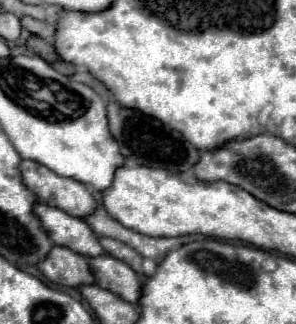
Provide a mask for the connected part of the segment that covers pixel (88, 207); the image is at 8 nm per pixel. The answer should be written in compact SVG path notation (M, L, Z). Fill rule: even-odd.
M22 161L20 175L22 175L22 183L40 201L58 207L72 217L90 215L96 210L95 200L82 183L70 177L60 177L36 161Z

